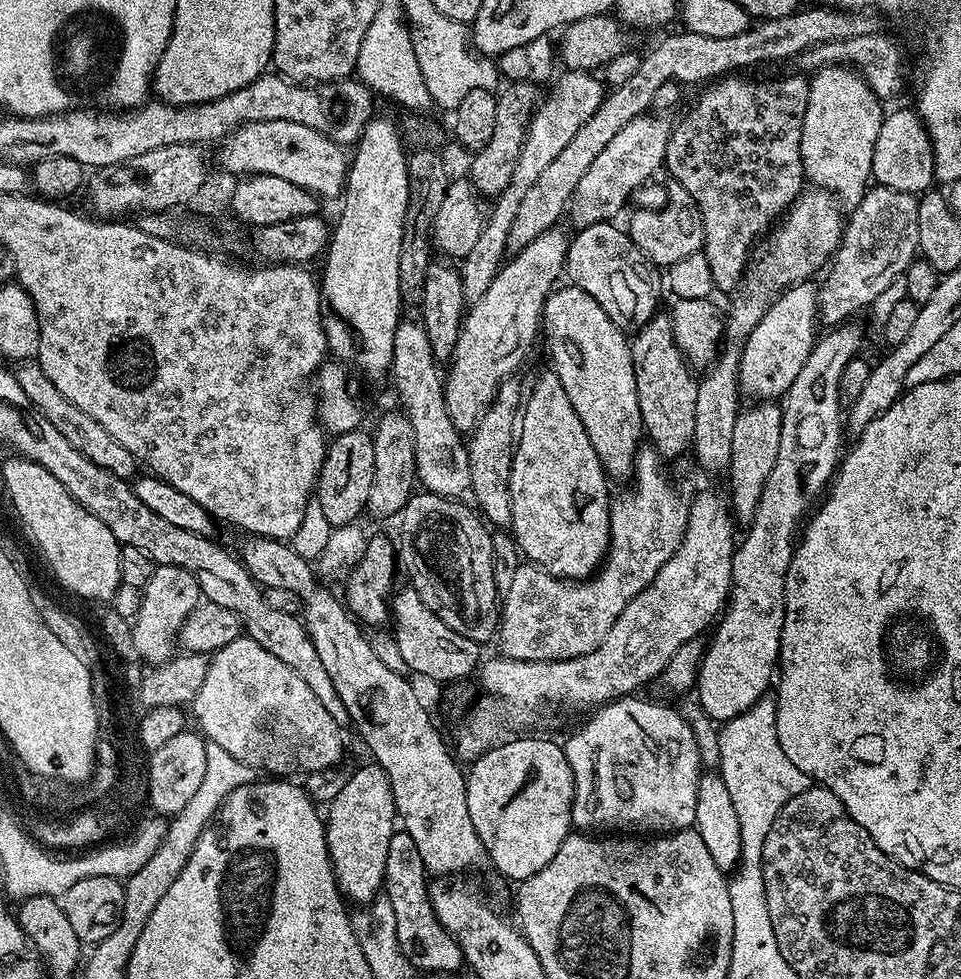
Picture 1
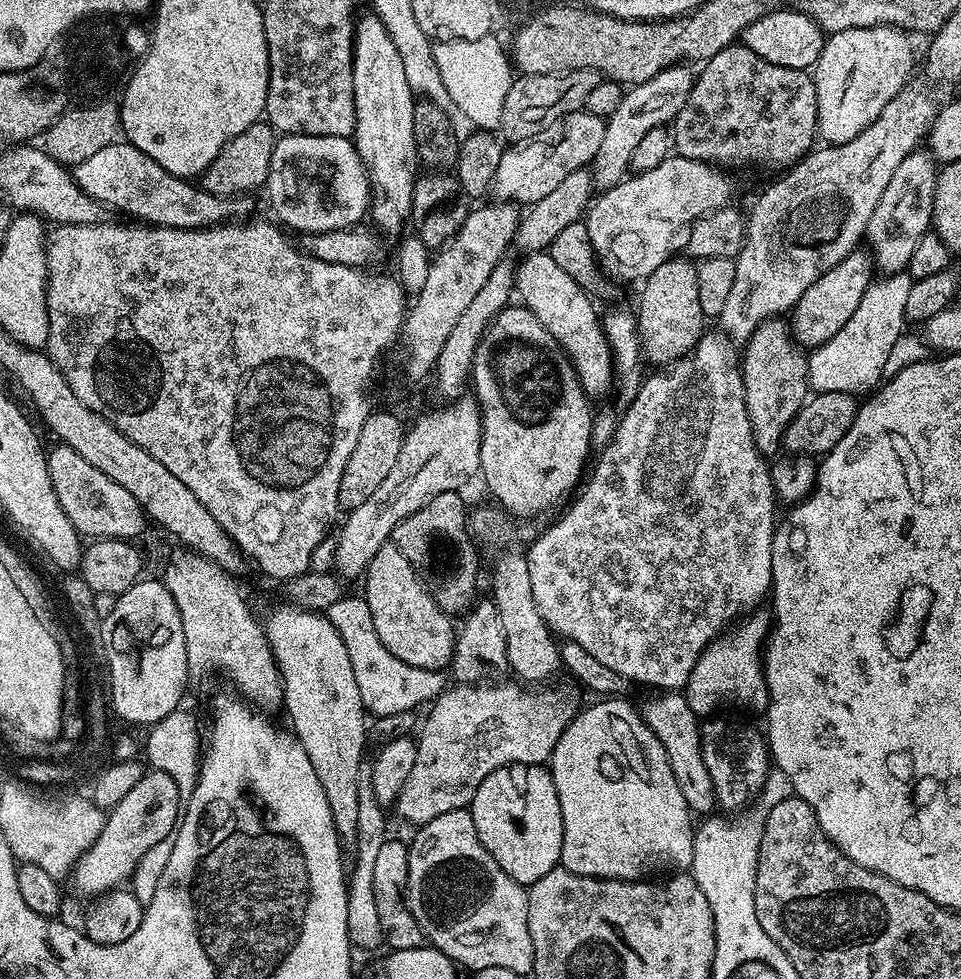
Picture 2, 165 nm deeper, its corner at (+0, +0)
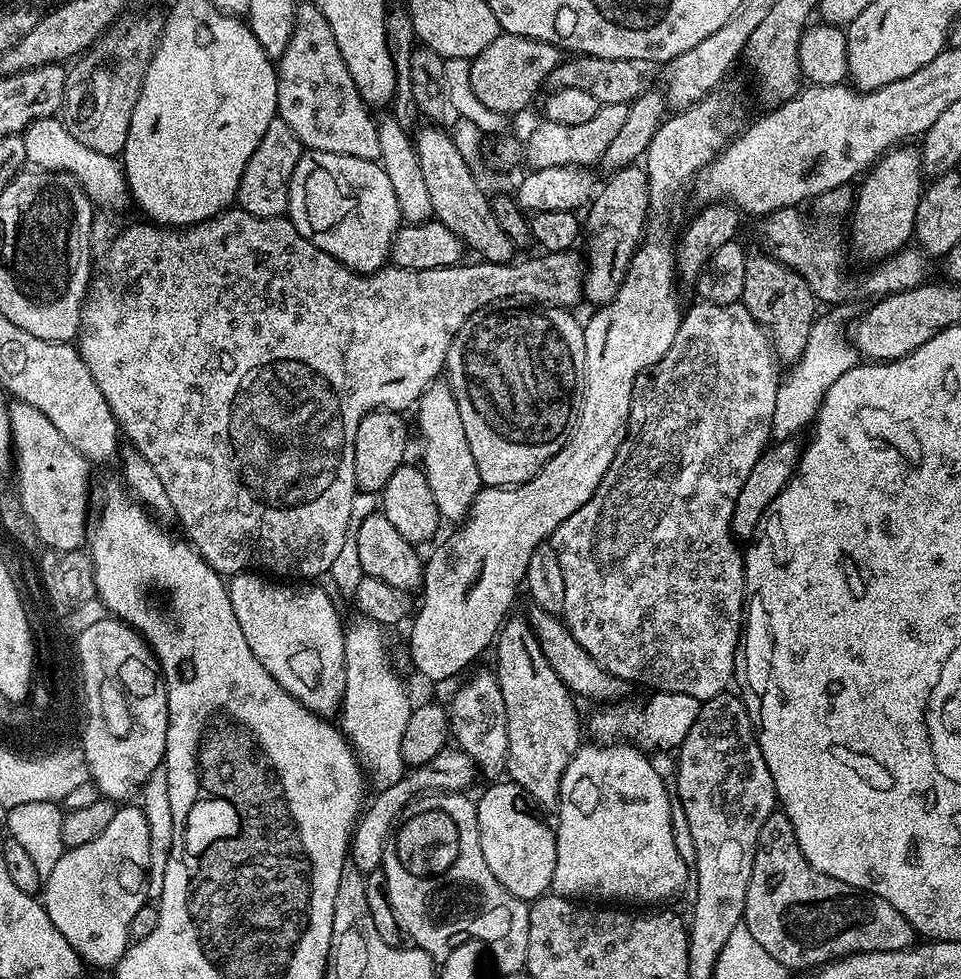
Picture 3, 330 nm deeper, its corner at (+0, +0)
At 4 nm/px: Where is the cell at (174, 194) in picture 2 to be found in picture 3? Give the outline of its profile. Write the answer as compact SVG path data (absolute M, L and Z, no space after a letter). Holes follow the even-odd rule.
M47 116L36 120L22 133L26 142L26 158L33 169L45 172L64 172L72 176L82 186L93 205L104 210L117 210L129 199L128 182L124 179L121 161L114 156L98 154L90 146L82 146L70 130L66 130L63 119Z

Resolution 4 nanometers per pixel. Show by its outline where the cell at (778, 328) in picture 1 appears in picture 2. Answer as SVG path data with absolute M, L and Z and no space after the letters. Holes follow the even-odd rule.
M864 250L852 252L842 258L838 266L826 270L826 274L822 274L822 278L818 278L818 282L814 282L814 286L810 286L806 294L802 294L802 298L798 298L796 307L790 313L792 337L796 343L805 350L813 350L829 342L853 317L854 310L874 280L872 272L874 273L874 261Z

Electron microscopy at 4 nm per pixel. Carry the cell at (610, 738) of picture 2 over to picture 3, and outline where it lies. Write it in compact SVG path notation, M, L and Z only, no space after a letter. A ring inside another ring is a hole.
M591 742L577 748L572 755L572 761L566 766L566 774L562 774L560 783L560 799L555 809L557 824L554 824L556 833L556 865L551 891L558 896L580 898L576 896L593 896L593 901L600 902L603 896L612 900L633 900L636 906L660 906L663 900L671 896L680 896L690 884L690 867L683 861L682 854L675 845L674 830L672 829L671 808L673 797L668 794L664 785L664 776L650 761L641 749L628 742Z

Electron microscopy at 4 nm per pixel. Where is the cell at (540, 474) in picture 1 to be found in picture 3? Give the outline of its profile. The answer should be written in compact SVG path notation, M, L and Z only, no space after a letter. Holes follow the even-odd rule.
M501 302L495 306L486 307L480 312L475 312L456 331L456 337L450 342L446 379L458 402L458 414L462 414L462 427L466 430L466 442L470 442L470 454L474 454L474 462L478 462L481 485L493 488L510 488L517 484L524 484L531 476L538 474L538 470L542 470L542 466L546 462L550 462L550 458L554 458L554 454L558 454L558 450L562 450L562 446L568 441L568 433L572 430L582 395L584 363L586 362L584 329L581 321L576 321L572 315L571 311L554 308L551 304Z

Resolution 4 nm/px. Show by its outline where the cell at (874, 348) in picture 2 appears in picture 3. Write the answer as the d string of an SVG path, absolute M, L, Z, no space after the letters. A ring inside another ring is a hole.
M824 314L819 315L812 324L810 337L806 342L806 350L795 361L789 374L781 379L778 397L775 399L774 415L771 418L771 434L775 441L791 439L798 430L802 429L815 419L820 410L821 402L824 401L826 390L838 378L846 374L847 370L855 368L860 362L860 355L855 345L842 334L839 324L828 321Z

